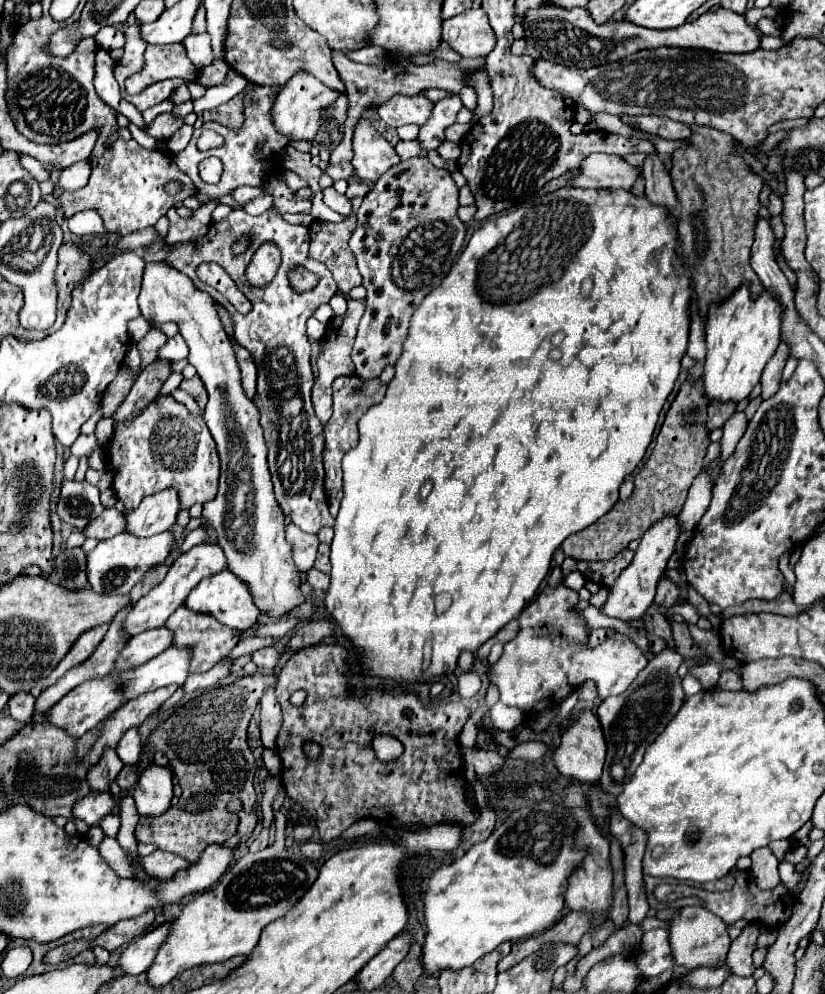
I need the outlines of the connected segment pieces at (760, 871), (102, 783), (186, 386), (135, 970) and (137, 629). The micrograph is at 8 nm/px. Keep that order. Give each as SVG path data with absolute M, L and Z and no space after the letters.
M761 848L757 852L751 854L751 872L753 878L757 882L757 886L761 890L771 890L775 888L781 880L779 880L779 872L777 872L777 858L773 856L773 852L769 848Z
M105 748L99 764L93 766L93 768L89 768L89 776L87 776L89 786L93 790L109 790L107 788L109 782L115 780L115 776L119 774L121 768L123 768L123 762L117 756L117 752L113 748Z
M199 376L183 380L181 382L181 390L185 390L187 394L191 394L197 400L197 404L199 404L201 410L205 408L205 404L207 404L207 390L205 390L205 386L203 386L203 382L201 382Z
M173 920L159 924L157 928L145 932L141 938L135 938L117 962L121 970L133 976L145 972L153 962L153 956L157 956L157 948L161 948L161 944L165 942L165 936L169 936L171 926L173 926Z
M199 544L199 546L193 546L189 552L185 554L179 554L173 564L169 566L169 572L165 576L165 580L155 586L147 596L143 596L135 606L133 610L129 612L127 620L125 620L125 630L129 636L135 636L135 634L141 634L145 630L151 630L151 628L157 628L161 624L167 622L167 618L179 608L185 604L189 592L203 580L203 578L209 578L221 570L227 568L227 560L225 560L225 554L221 550L219 544Z

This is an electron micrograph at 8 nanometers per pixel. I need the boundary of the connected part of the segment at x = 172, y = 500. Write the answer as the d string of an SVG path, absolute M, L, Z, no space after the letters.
M175 488L145 496L139 508L127 512L127 532L135 536L153 536L171 530L181 512L181 500Z

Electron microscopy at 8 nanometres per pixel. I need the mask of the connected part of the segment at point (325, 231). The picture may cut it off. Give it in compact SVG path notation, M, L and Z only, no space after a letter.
M345 218L339 224L315 220L309 226L311 232L309 258L319 260L329 268L341 294L347 294L351 288L361 284L361 274L357 270L355 256L347 246L355 226L357 226L355 218Z

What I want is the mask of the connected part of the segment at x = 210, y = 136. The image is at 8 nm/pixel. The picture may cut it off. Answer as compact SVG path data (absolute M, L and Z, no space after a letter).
M204 130L197 141L197 147L201 151L207 151L209 149L222 146L224 139L221 138L217 132L213 130Z

